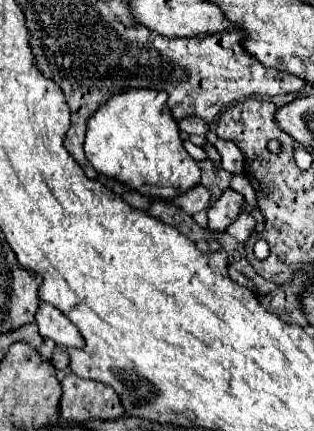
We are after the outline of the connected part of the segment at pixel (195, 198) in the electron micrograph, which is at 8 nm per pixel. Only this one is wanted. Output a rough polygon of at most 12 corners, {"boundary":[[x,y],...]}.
{"boundary":[[203,185],[179,195],[173,205],[193,215],[209,209],[211,191]]}

